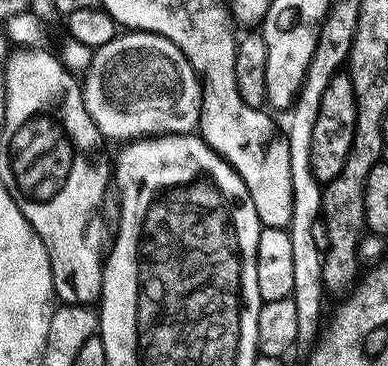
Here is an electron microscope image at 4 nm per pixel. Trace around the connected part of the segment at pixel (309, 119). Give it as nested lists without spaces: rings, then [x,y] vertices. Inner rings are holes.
[[[314,51],[314,57],[307,67],[303,84],[290,108],[288,131],[286,127],[289,190],[292,193],[292,207],[288,222],[291,249],[293,250],[294,274],[294,289],[292,290],[291,298],[295,301],[295,308],[298,314],[297,346],[299,348],[304,347],[303,349],[311,348],[319,336],[322,297],[326,293],[323,284],[323,252],[320,239],[318,245],[316,237],[316,229],[318,233],[318,224],[321,218],[323,188],[310,169],[310,142],[314,133],[314,124],[318,119],[322,93],[326,91],[326,85],[339,72],[345,61],[346,58],[342,55],[330,55],[328,51]]]

